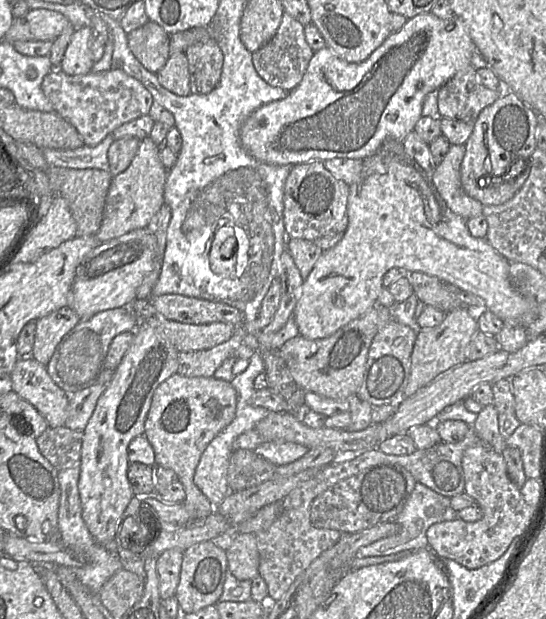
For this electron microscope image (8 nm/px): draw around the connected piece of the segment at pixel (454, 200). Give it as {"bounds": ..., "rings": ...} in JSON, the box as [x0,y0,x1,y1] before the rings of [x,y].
{"bounds":[430,145,483,220],"rings":[[[450,145],[448,152],[430,174],[430,182],[447,207],[465,220],[482,214],[483,205],[468,196],[461,185],[460,166],[464,145]]]}

